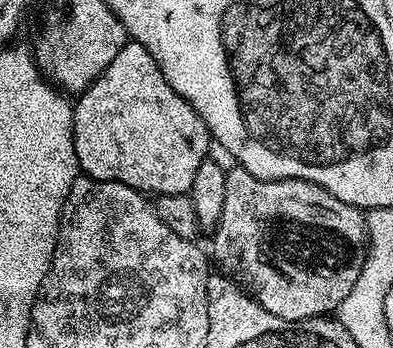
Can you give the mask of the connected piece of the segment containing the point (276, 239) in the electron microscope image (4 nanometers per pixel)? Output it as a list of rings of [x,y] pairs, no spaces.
[[[234,167],[234,170],[231,168],[226,174],[224,211],[220,211],[220,219],[212,230],[212,236],[214,236],[215,257],[213,257],[213,260],[216,265],[216,260],[218,260],[219,266],[217,265],[217,268],[230,280],[238,282],[243,290],[249,293],[254,300],[259,301],[269,313],[285,321],[307,321],[313,317],[325,317],[333,314],[338,306],[344,303],[344,299],[348,299],[348,291],[352,291],[352,287],[362,270],[362,264],[366,262],[366,254],[368,252],[366,218],[363,210],[357,209],[355,205],[349,205],[340,199],[336,199],[325,187],[311,181],[305,181],[304,179],[265,181],[264,179],[256,179],[256,175],[252,175],[247,169],[241,167]]]

